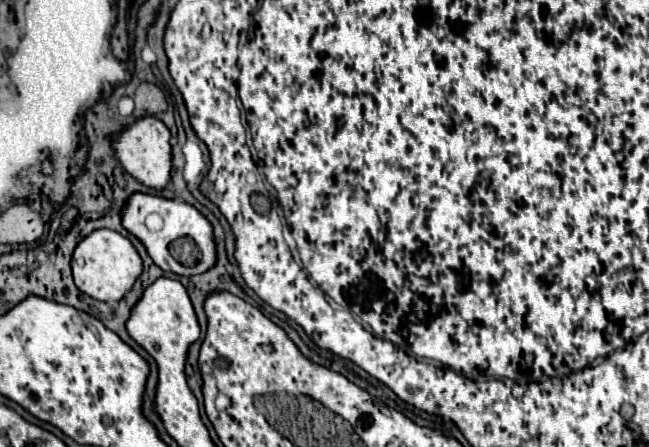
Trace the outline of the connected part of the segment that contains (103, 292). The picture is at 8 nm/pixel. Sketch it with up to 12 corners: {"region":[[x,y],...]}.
{"region":[[95,230],[73,250],[75,286],[117,302],[143,262],[115,230]]}

